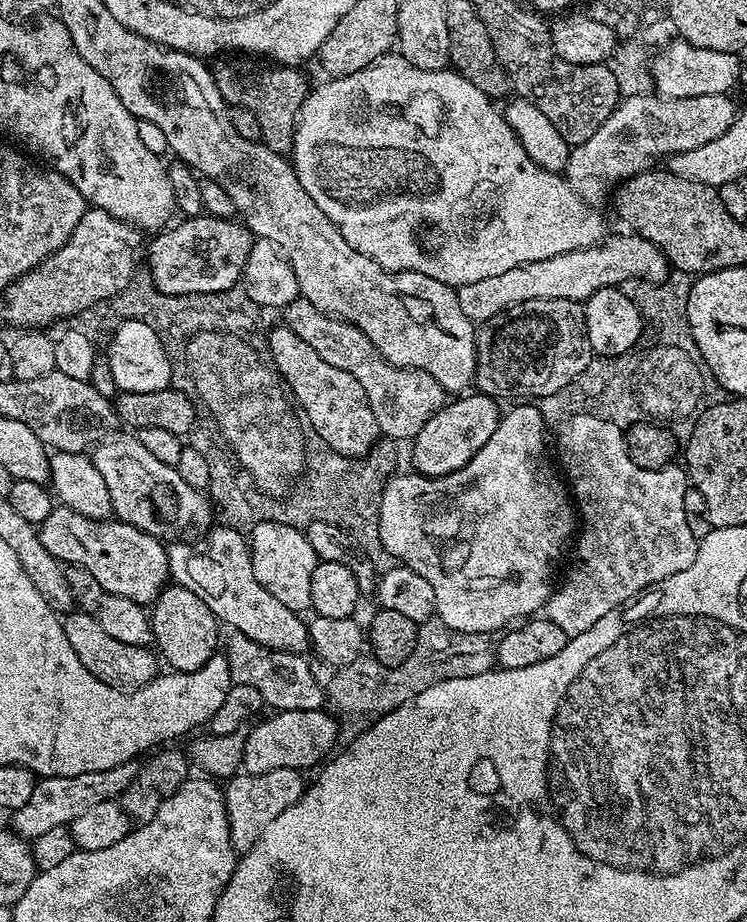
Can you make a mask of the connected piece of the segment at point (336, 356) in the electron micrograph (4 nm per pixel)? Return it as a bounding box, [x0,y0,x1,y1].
[285,298,445,442]

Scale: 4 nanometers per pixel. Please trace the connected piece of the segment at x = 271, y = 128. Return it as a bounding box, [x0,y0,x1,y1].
[211,54,310,137]

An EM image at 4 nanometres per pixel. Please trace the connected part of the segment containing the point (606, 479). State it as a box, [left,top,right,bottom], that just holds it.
[546,410,698,638]

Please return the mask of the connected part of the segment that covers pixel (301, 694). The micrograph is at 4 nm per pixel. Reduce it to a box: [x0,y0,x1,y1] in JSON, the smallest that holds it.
[226,631,325,712]

